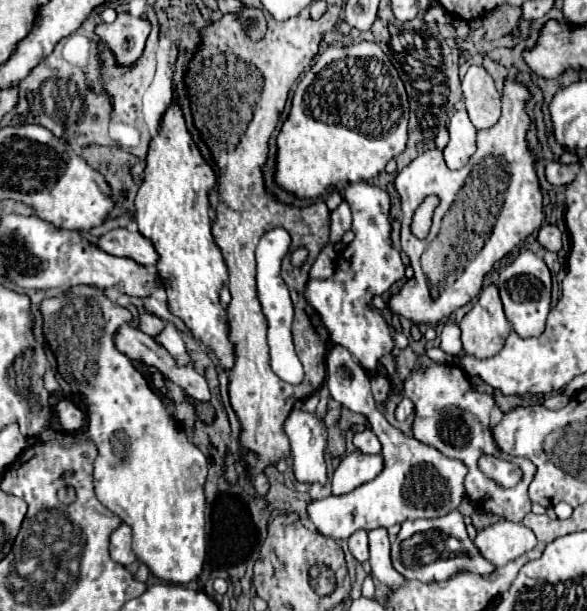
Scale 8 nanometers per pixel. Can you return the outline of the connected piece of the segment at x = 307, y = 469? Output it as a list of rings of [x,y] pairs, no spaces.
[[[293,409],[285,421],[285,433],[291,443],[293,471],[299,483],[327,483],[325,469],[325,437],[321,421],[307,411]]]

